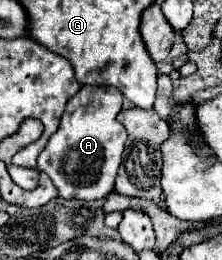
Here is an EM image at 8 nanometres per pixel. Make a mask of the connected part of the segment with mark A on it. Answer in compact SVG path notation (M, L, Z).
M83 85L79 93L67 101L59 129L51 135L39 155L39 171L51 177L59 197L95 201L113 191L127 141L127 129L117 121L121 101L123 95L115 87L97 85Z

